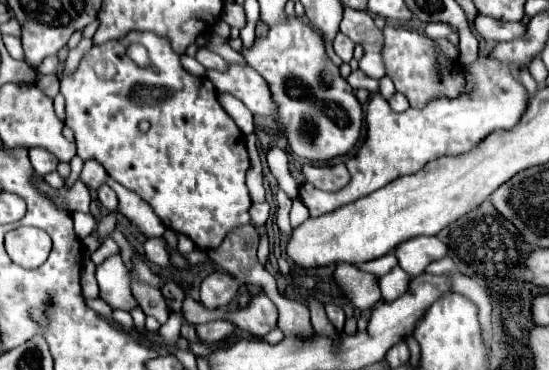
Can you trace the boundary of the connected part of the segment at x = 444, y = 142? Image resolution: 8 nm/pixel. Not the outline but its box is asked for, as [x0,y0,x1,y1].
[300,56,528,216]

